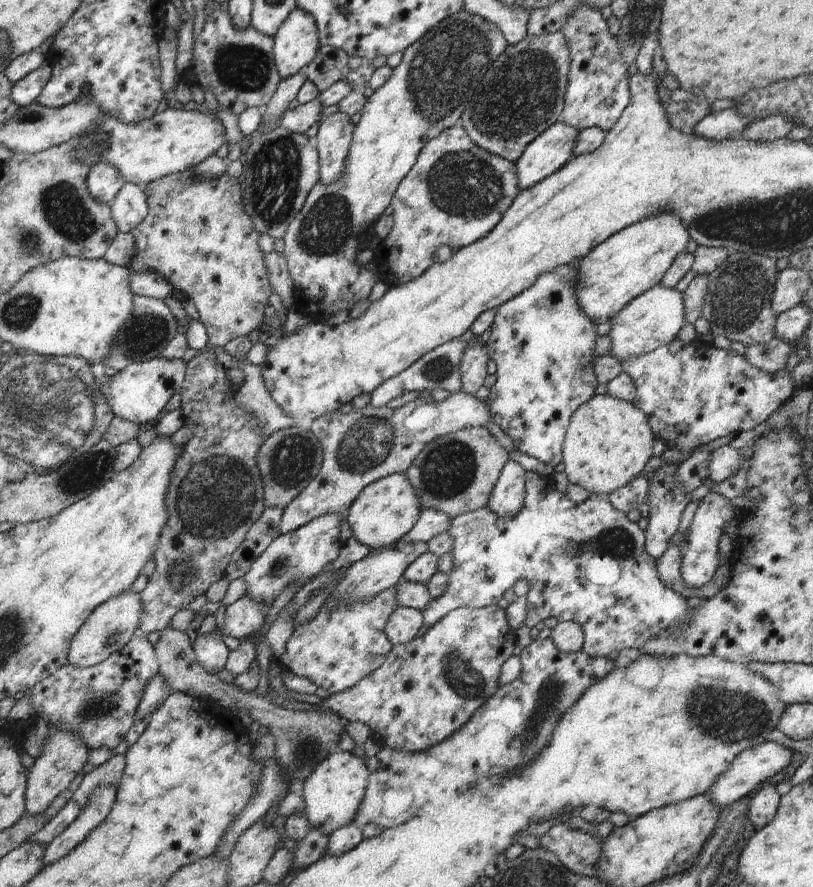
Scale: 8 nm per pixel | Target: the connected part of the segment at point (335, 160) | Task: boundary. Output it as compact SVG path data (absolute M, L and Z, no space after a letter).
M342 111L320 120L313 145L319 154L320 181L325 185L340 180L344 174L354 129L350 115Z

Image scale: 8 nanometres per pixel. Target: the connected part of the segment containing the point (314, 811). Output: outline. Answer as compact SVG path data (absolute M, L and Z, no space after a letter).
M332 752L314 769L314 772L299 787L299 793L305 802L305 815L314 829L322 831L330 836L336 829L355 824L355 818L359 814L360 803L366 796L369 772L364 762L358 755L352 752Z

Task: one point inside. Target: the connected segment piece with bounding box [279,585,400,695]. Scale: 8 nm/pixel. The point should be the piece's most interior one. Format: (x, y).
(346, 640)

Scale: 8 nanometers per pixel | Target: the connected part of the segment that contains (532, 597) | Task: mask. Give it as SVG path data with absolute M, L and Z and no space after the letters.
M526 472L524 504L514 518L500 518L486 506L452 519L448 534L454 541L453 569L447 574L446 592L422 611L424 624L431 627L458 607L479 609L497 605L502 594L519 578L524 578L530 584L524 621L528 628L550 617L578 623L585 636L581 651L591 657L607 657L616 650L639 649L658 632L687 621L685 616L690 608L682 595L660 580L657 560L645 549L645 531L626 516L610 504L606 493L590 493L586 500L575 503L566 493L556 490L553 478Z

